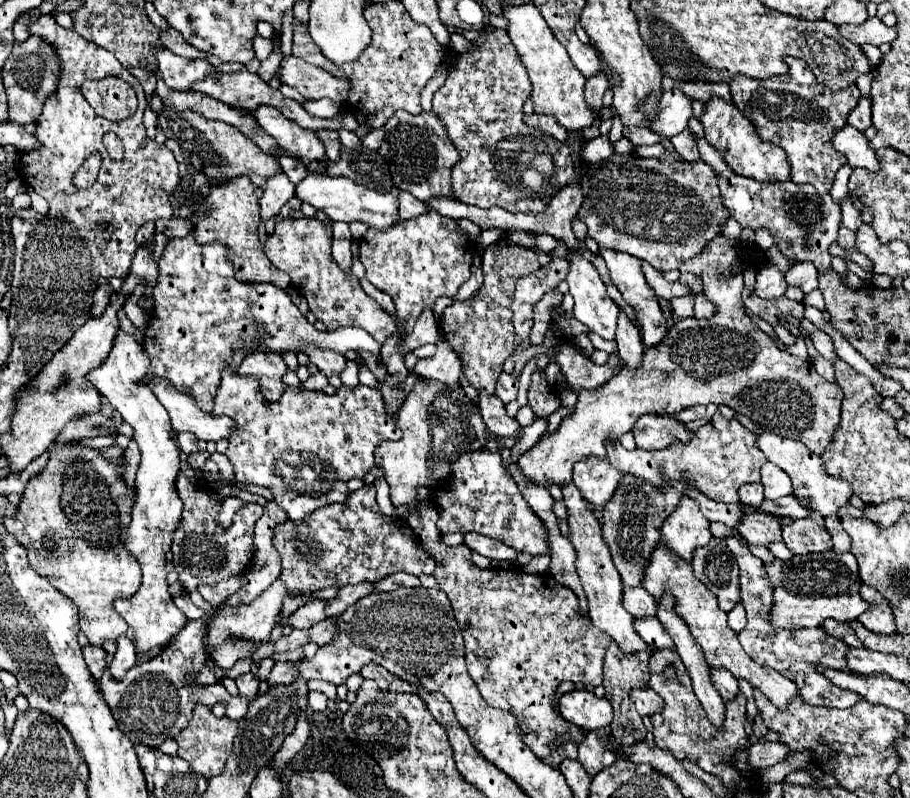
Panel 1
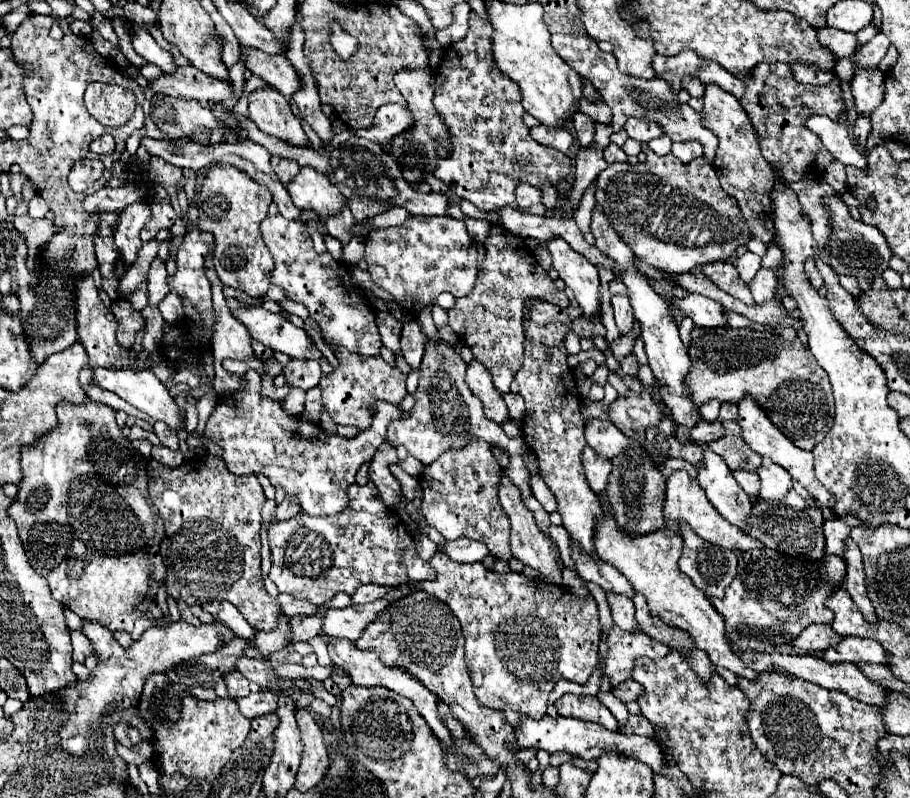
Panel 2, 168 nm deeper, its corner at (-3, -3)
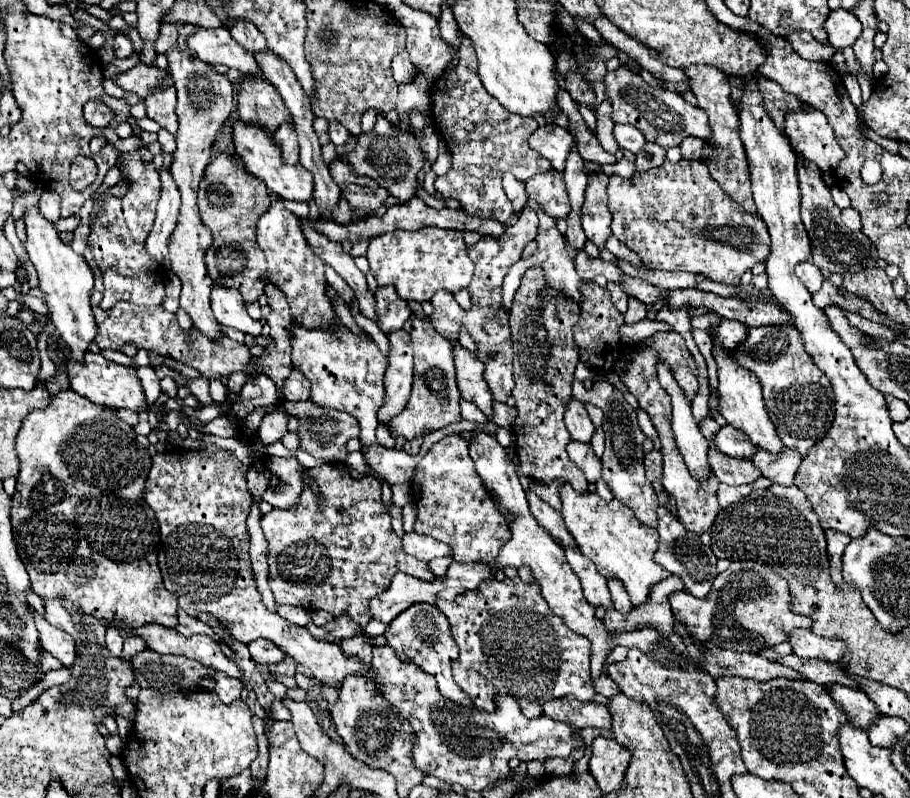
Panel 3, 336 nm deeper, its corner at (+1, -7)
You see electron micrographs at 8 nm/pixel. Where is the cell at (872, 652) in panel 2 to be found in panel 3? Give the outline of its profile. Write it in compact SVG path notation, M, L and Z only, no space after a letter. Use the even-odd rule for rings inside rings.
M794 630L790 644L794 648L794 654L800 658L820 658L828 662L840 662L848 648L844 640L828 640L814 634L812 630Z

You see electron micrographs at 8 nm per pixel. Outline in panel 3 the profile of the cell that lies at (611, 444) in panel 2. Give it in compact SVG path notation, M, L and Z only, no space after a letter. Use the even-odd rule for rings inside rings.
M576 398L570 400L568 408L566 408L566 414L564 414L564 422L566 422L566 428L572 436L572 440L576 442L584 442L584 444L590 444L592 442L592 436L596 432L584 404Z

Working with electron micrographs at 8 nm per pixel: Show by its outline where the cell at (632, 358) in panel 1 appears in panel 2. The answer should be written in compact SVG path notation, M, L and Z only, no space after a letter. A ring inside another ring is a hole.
M612 296L612 308L614 308L614 316L616 316L616 324L618 324L620 332L628 334L632 330L632 322L634 322L634 314L632 314L628 296Z

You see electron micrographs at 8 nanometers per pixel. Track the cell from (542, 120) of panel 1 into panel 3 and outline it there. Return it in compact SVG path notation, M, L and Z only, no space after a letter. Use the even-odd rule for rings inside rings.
M546 124L538 128L528 142L540 156L550 160L554 170L562 172L570 146L574 144L574 136L568 130L560 128L558 124Z

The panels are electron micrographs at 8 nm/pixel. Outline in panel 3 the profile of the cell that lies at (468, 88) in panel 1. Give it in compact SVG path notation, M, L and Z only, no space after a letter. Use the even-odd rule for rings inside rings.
M462 34L460 46L450 48L458 62L438 78L430 110L434 126L452 154L452 168L444 176L438 176L434 186L446 200L458 200L470 214L480 218L494 216L496 220L506 222L515 211L502 188L504 172L512 172L520 182L526 182L536 174L550 172L552 164L546 158L540 158L528 144L538 122L504 110L504 106L484 90L476 74L476 56L470 38Z

